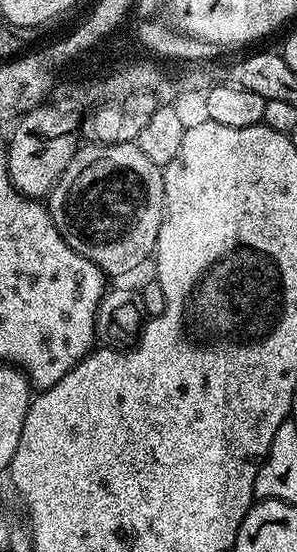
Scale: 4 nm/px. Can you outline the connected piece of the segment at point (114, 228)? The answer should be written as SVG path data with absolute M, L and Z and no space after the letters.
M94 141L91 144L91 147L79 146L78 152L56 181L48 196L48 210L60 237L64 237L64 241L68 241L76 253L95 263L103 275L130 275L154 254L164 217L163 168L152 165L152 160L145 153L140 153L137 142Z

